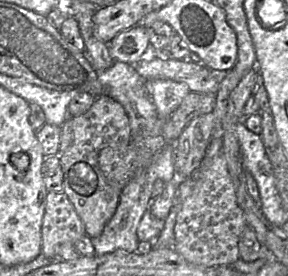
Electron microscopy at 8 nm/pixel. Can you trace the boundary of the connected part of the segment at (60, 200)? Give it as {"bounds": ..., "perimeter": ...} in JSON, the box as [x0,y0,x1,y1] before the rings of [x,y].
{"bounds":[42,192,85,260],"perimeter":[[[48,192],[42,222],[42,254],[49,260],[58,260],[61,244],[74,244],[85,236],[85,227],[73,204],[62,192]]]}

